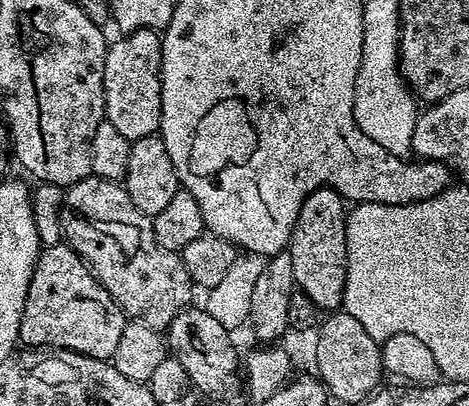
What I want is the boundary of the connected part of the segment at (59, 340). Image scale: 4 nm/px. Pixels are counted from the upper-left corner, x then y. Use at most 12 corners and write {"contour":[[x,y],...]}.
{"contour":[[76,250],[39,252],[23,346],[110,361],[126,322]]}

